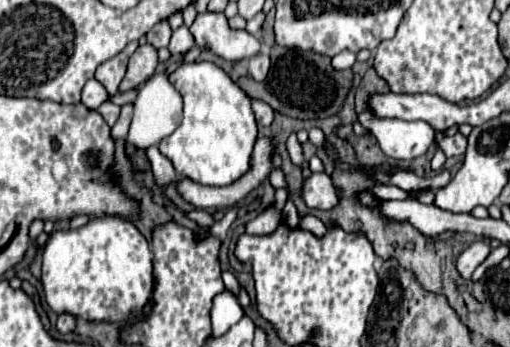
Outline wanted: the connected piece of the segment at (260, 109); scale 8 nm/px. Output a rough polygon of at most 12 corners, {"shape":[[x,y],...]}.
{"shape":[[252,99],[258,125],[268,127],[274,119],[272,107]]}

